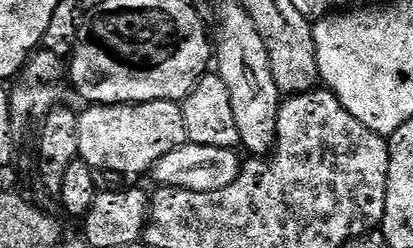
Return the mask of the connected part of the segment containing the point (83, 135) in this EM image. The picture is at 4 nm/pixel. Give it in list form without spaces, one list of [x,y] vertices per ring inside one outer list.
[[[156,100],[142,104],[94,104],[79,115],[79,158],[98,174],[110,172],[126,176],[133,182],[136,176],[152,173],[155,162],[163,154],[171,154],[187,143],[187,125],[183,122],[181,104],[175,100]]]

